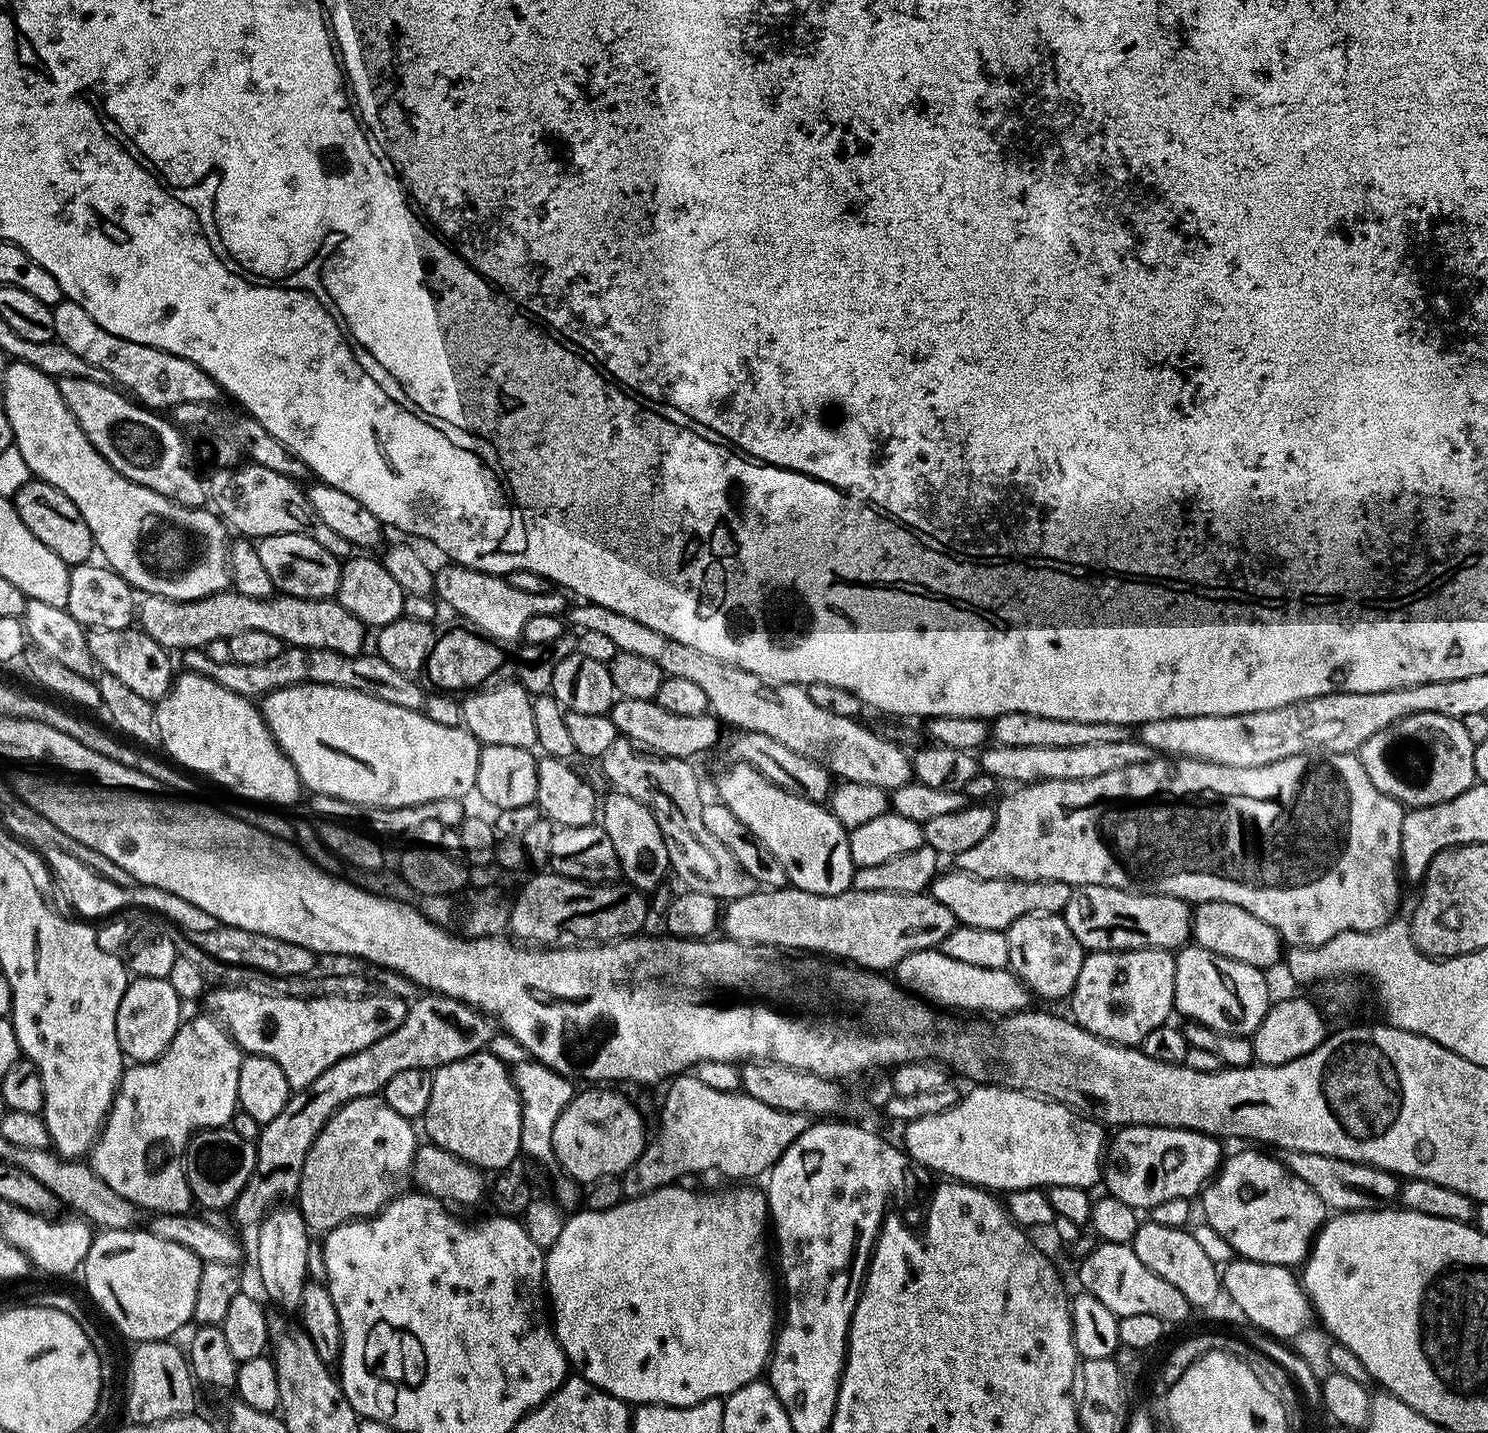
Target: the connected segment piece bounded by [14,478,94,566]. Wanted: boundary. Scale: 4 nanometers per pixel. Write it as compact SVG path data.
M31 478L16 492L14 505L18 518L26 524L26 529L67 565L85 563L89 559L88 555L94 552L90 526L86 526L77 506L70 502L70 498L66 498L66 494L62 494L62 490L50 486L44 480Z

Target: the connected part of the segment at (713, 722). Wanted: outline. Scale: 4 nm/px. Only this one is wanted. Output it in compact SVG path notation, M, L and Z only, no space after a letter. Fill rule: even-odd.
M617 699L610 713L617 733L625 740L633 740L655 752L667 756L683 756L693 758L708 752L720 740L721 721L711 714L689 718L683 714L670 714L670 710L662 710L655 700Z

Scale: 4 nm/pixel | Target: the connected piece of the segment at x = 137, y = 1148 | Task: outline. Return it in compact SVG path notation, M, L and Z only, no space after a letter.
M211 1015L208 1016L196 1016L193 1020L185 1019L177 1033L174 1034L167 1050L152 1063L133 1063L131 1066L125 1067L124 1077L120 1079L120 1087L117 1088L116 1096L112 1100L112 1109L108 1111L108 1119L100 1129L100 1137L92 1145L90 1163L92 1169L98 1174L98 1178L102 1178L102 1182L106 1182L114 1190L118 1190L118 1194L122 1194L122 1198L135 1204L137 1209L153 1208L151 1211L156 1214L162 1212L187 1213L191 1209L188 1207L193 1207L194 1204L192 1191L184 1173L184 1151L188 1148L188 1142L201 1128L222 1128L231 1125L232 1118L238 1111L236 1099L238 1098L238 1070L240 1069L242 1050L233 1042L227 1028L219 1020Z

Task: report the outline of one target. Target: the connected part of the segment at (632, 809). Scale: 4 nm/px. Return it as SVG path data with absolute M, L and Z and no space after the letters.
M615 790L602 800L602 826L606 834L610 834L610 843L618 854L620 875L631 887L639 892L651 894L669 875L666 842L662 838L662 830L658 830L658 822L654 822L654 814L638 802L638 798L630 798Z

